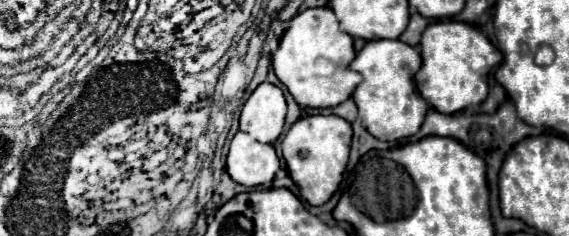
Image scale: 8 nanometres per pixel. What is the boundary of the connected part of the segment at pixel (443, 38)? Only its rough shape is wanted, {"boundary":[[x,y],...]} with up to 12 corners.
{"boundary":[[430,23],[420,95],[440,113],[480,105],[502,53],[472,25]]}

